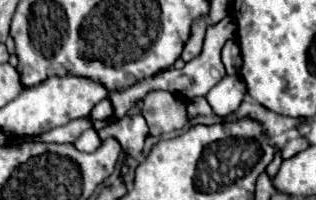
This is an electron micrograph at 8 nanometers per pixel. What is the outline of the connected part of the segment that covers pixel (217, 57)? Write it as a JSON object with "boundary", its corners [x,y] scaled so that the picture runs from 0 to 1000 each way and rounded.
{"boundary":[[[712,80],[699,110],[674,120],[674,130],[655,130],[655,160],[649,160],[649,200],[642,200],[642,260],[611,290],[604,310],[585,320],[585,340],[573,350],[554,350],[554,340],[535,340],[522,360],[503,360],[402,450],[383,450],[383,460],[358,460],[351,470],[351,510],[364,530],[364,570],[370,590],[396,580],[396,560],[408,540],[421,540],[421,520],[453,490],[465,460],[478,450],[535,450],[547,470],[566,470],[566,480],[585,480],[585,490],[623,490],[623,480],[655,480],[655,460],[712,380],[712,340],[706,340],[706,310],[699,310],[699,240],[712,230],[718,200],[737,200],[744,190],[744,110],[731,100],[731,80]]]}

